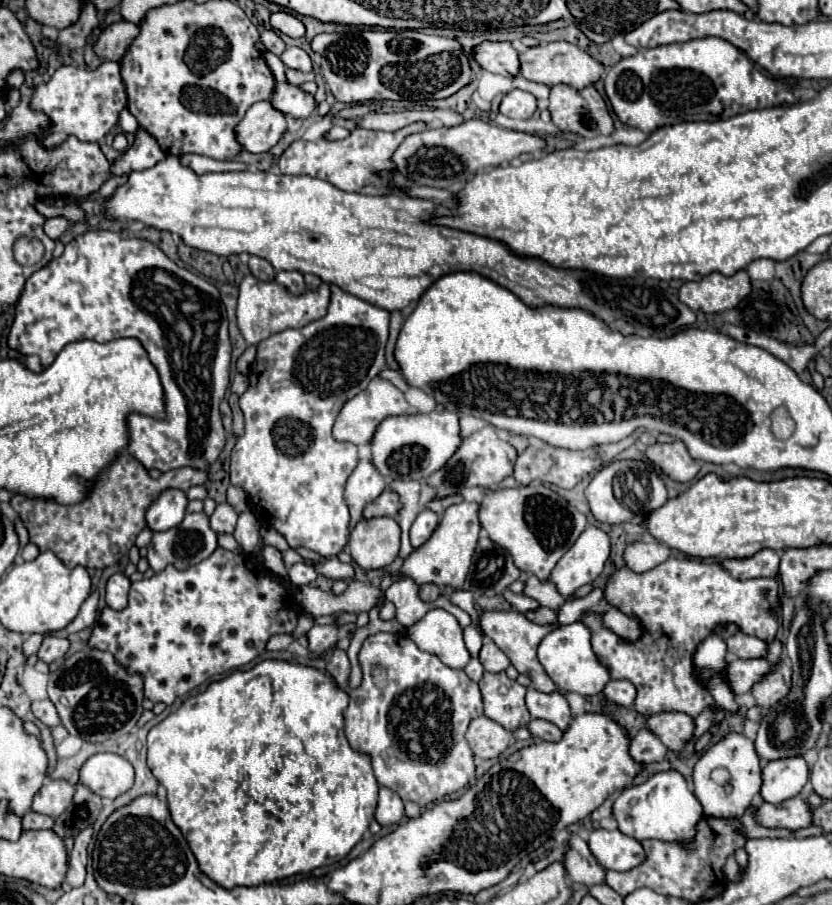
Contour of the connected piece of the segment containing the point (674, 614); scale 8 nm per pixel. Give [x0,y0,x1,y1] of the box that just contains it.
[583,559,779,719]

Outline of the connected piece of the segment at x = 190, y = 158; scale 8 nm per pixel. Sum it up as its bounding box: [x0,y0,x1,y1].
[181,155,247,175]

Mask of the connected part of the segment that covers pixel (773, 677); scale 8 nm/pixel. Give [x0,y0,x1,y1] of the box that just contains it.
[753,657,791,707]

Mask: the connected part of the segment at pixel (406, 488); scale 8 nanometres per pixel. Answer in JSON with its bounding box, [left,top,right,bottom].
[393,481,419,557]

